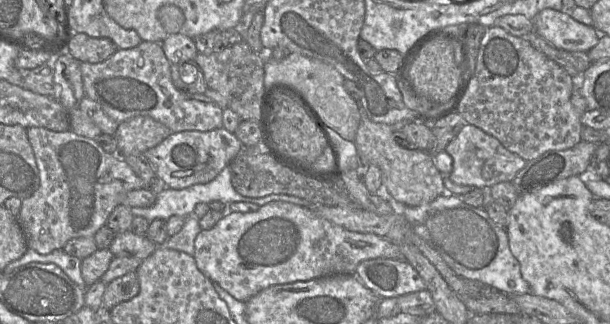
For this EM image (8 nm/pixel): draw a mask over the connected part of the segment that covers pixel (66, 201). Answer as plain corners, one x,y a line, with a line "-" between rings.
31,127
26,130
39,170
40,186
32,196
21,200
21,209
16,218
28,247
39,254
45,255
63,249
72,238
94,237
96,232
107,224
114,208
123,204
128,192
145,187
144,181
124,158
107,153
94,139
77,135
71,130
55,132
42,127

